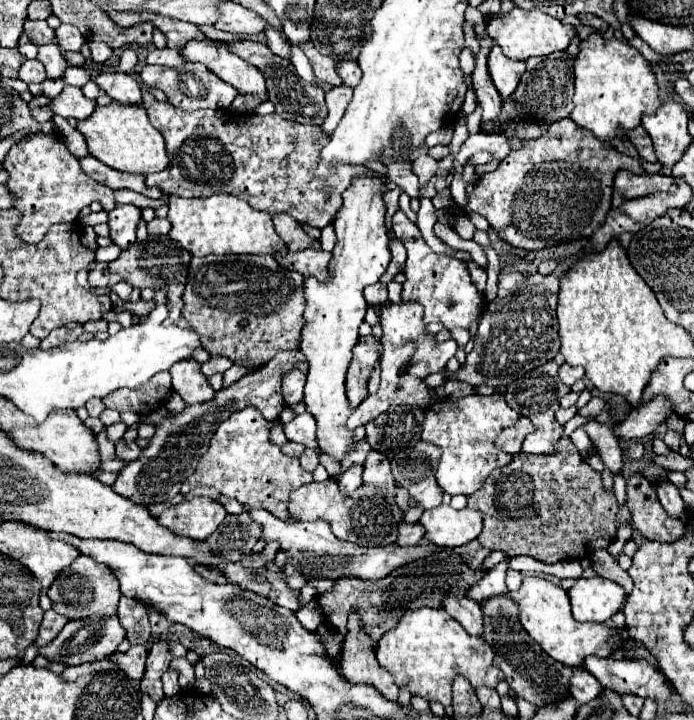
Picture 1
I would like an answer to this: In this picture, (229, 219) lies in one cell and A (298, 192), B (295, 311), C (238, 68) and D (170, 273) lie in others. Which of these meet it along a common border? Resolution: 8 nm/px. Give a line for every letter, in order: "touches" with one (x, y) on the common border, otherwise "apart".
A: touches (228, 194)
B: touches (233, 254)
C: apart
D: touches (179, 244)

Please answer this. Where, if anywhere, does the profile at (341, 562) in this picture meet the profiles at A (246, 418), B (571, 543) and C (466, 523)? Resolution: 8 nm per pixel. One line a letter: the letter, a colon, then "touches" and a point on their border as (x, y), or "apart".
A: touches (276, 516)
B: touches (482, 545)
C: touches (452, 547)

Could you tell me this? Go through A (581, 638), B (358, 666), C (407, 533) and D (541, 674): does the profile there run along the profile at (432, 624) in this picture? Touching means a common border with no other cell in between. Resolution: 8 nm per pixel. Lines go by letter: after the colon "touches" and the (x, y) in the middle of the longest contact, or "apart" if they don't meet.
A: apart
B: touches (385, 668)
C: apart
D: touches (493, 656)

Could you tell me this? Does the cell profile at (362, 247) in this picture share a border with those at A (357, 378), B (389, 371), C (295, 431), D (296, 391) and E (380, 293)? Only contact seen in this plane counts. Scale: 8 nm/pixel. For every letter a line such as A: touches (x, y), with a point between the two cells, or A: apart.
A: touches (346, 373)
B: touches (346, 421)
C: touches (315, 427)
D: touches (303, 387)
E: touches (364, 289)

